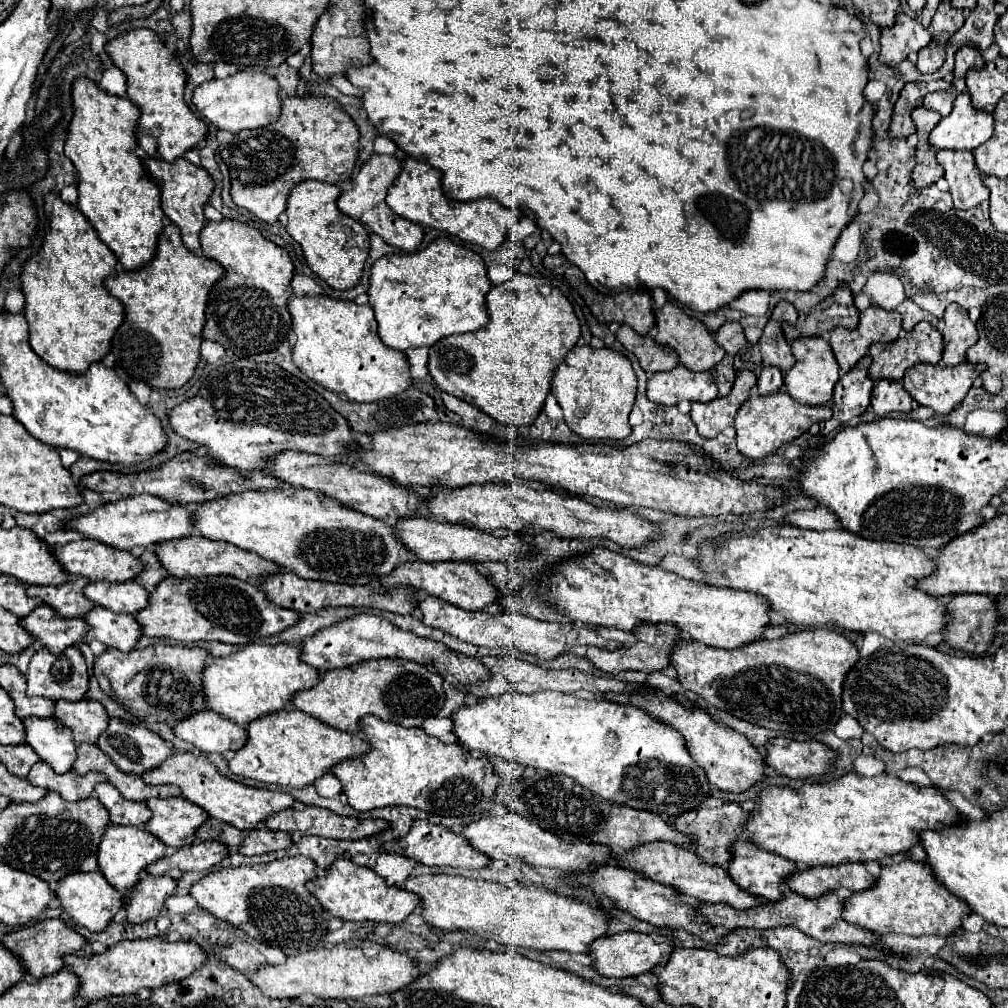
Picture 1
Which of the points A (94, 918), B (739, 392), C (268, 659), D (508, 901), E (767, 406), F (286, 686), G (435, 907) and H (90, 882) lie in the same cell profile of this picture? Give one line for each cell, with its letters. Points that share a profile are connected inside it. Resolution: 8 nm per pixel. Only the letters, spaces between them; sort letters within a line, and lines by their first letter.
A H
B
C F
D G
E

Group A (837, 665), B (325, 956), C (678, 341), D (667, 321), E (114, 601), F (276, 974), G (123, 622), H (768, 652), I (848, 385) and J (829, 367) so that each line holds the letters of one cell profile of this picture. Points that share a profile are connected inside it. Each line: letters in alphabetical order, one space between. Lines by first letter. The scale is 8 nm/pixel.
A H
B F
C D
E
G
I
J

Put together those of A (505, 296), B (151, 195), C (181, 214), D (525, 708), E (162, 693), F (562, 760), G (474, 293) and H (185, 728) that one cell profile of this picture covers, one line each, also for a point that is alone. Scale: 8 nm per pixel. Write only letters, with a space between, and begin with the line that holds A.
A
B
C
D F
E
G
H

